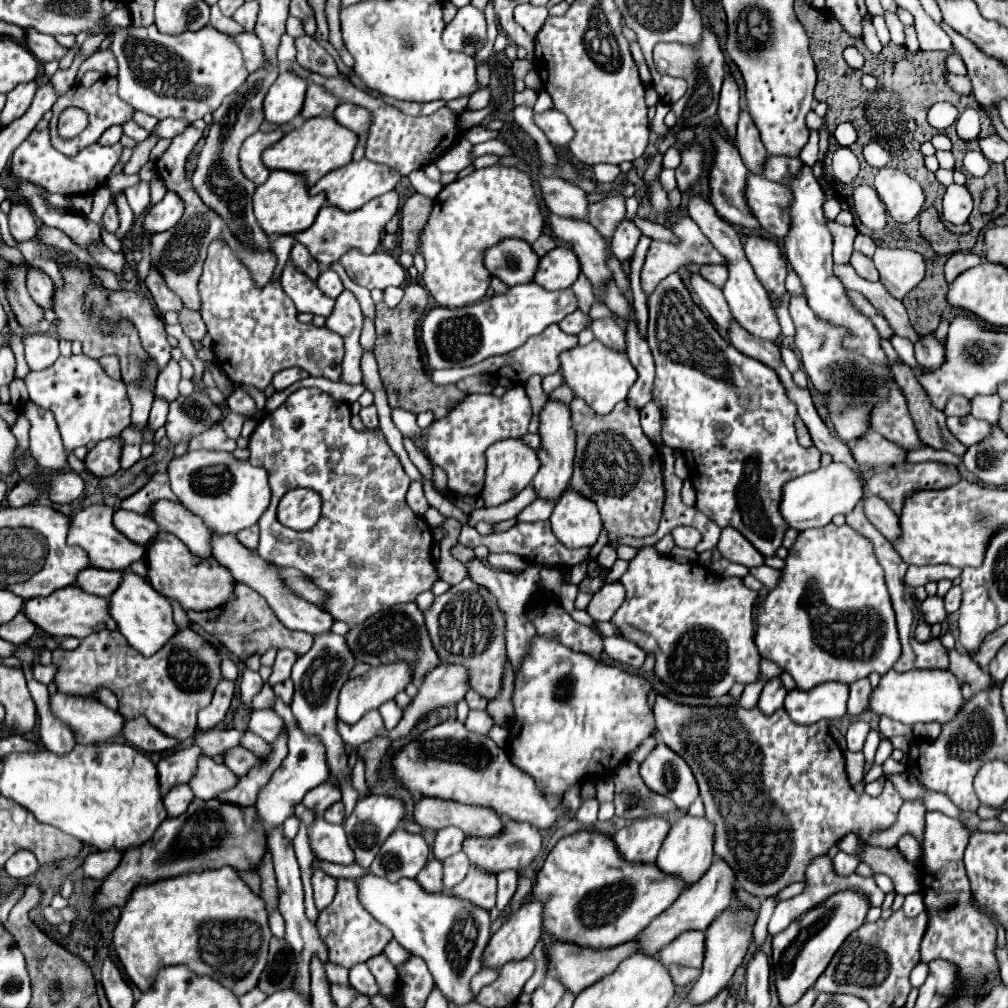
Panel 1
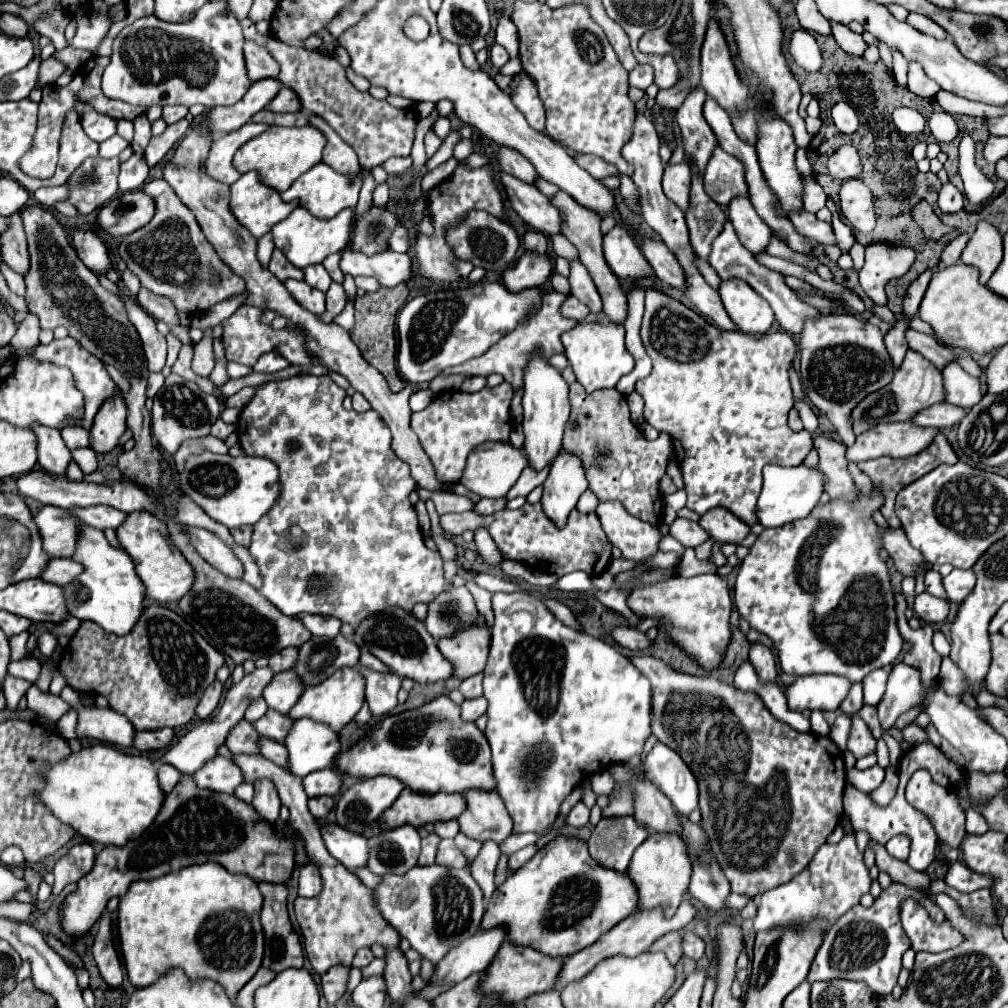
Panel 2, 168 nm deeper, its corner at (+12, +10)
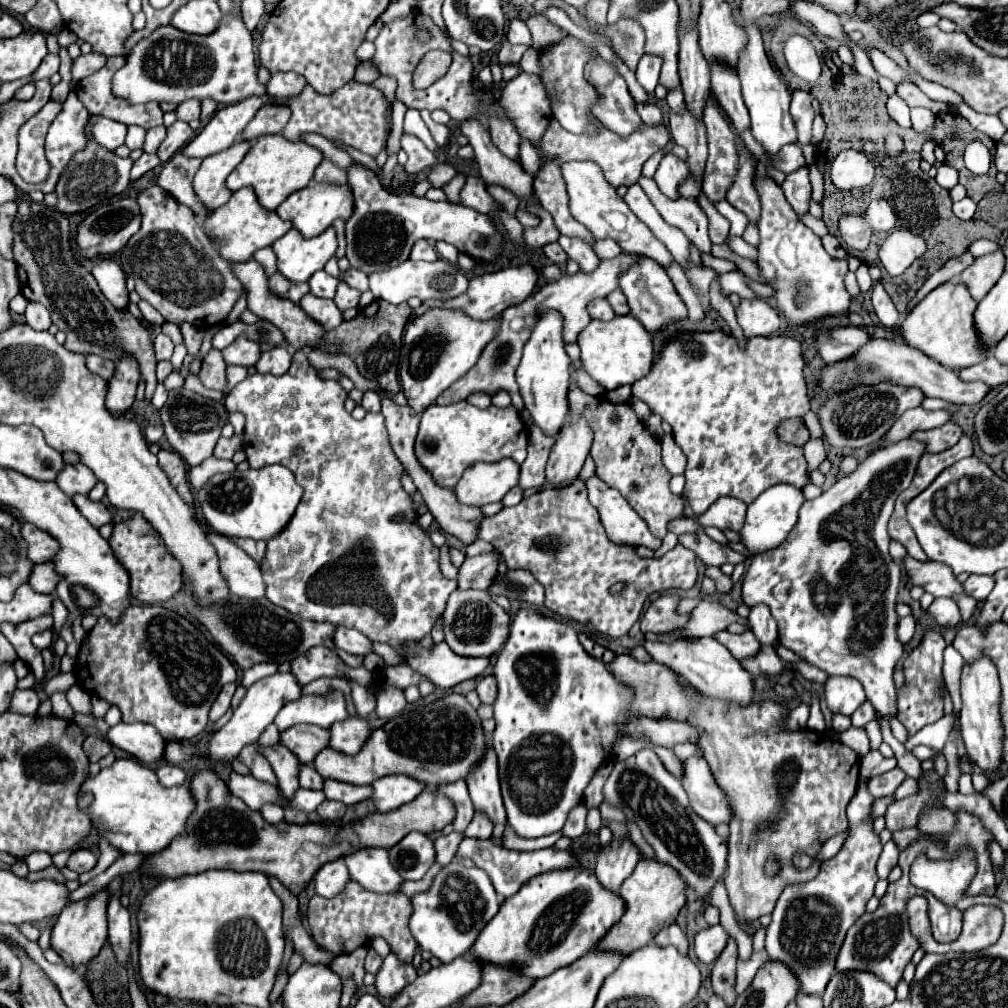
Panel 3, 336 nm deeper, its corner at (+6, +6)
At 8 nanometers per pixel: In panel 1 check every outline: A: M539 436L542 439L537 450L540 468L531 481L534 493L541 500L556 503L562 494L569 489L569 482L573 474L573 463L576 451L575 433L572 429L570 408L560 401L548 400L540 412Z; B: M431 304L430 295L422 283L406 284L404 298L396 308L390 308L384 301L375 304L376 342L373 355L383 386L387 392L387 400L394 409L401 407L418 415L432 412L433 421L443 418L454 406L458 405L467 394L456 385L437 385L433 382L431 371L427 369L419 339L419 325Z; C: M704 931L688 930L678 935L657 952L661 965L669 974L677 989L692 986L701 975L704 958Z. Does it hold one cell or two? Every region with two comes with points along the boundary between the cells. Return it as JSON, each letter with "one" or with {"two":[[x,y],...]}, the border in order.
{"A":"one","B":"one","C":{"two":[[669,969],[673,964],[700,969]]}}

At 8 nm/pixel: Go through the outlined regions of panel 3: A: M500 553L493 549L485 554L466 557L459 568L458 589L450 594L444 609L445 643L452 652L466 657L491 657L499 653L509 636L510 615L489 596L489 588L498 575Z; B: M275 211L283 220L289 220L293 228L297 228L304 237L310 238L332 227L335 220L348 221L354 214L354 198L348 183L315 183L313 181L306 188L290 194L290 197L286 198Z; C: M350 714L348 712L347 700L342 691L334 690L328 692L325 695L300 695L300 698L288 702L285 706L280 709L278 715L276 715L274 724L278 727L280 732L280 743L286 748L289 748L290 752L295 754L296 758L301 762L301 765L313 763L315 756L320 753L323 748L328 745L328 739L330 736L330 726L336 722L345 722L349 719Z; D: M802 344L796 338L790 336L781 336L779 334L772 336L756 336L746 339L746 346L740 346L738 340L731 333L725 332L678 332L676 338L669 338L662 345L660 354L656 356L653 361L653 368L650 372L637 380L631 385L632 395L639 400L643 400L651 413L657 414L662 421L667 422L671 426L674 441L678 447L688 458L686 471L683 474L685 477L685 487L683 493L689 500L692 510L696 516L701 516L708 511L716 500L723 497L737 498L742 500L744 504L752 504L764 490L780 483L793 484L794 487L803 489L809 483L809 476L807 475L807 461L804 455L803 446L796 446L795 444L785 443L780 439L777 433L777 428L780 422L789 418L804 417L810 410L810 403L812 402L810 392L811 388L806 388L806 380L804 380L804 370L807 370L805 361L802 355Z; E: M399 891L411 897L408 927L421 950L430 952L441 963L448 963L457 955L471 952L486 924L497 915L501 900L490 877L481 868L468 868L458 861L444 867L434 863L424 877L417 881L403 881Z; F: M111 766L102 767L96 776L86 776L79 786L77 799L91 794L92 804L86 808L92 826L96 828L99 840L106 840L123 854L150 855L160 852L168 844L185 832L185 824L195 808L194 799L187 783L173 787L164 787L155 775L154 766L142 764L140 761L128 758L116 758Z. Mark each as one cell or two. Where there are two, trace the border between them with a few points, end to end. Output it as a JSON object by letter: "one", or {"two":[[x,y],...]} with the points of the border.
{"A":{"two":[[458,589],[481,587],[488,591]]},"B":"one","C":{"two":[[327,730],[312,723],[302,722],[296,723],[280,732]]},"D":"one","E":{"two":[[441,867],[424,890],[413,893],[410,896]]},"F":"one"}

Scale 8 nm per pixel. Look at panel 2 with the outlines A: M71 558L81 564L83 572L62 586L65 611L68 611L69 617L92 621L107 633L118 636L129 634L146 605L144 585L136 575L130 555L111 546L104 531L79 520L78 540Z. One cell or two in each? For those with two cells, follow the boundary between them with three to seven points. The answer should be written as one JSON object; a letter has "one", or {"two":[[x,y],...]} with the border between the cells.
{"A":"one"}

